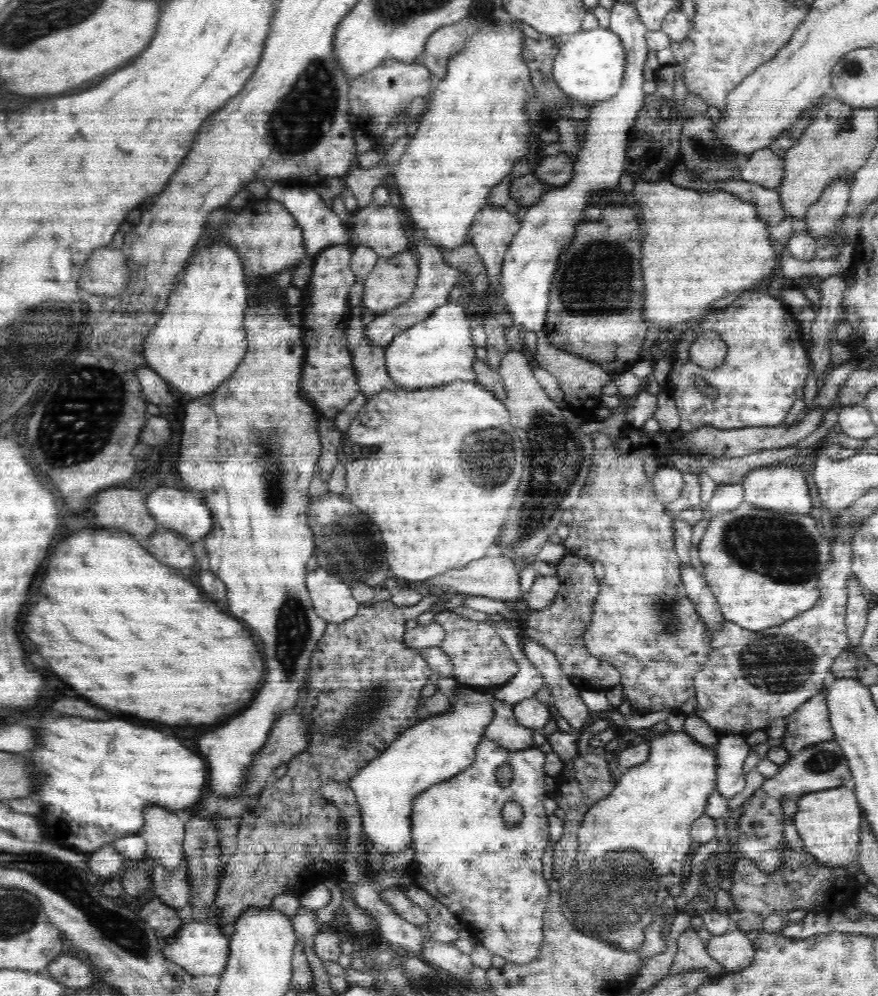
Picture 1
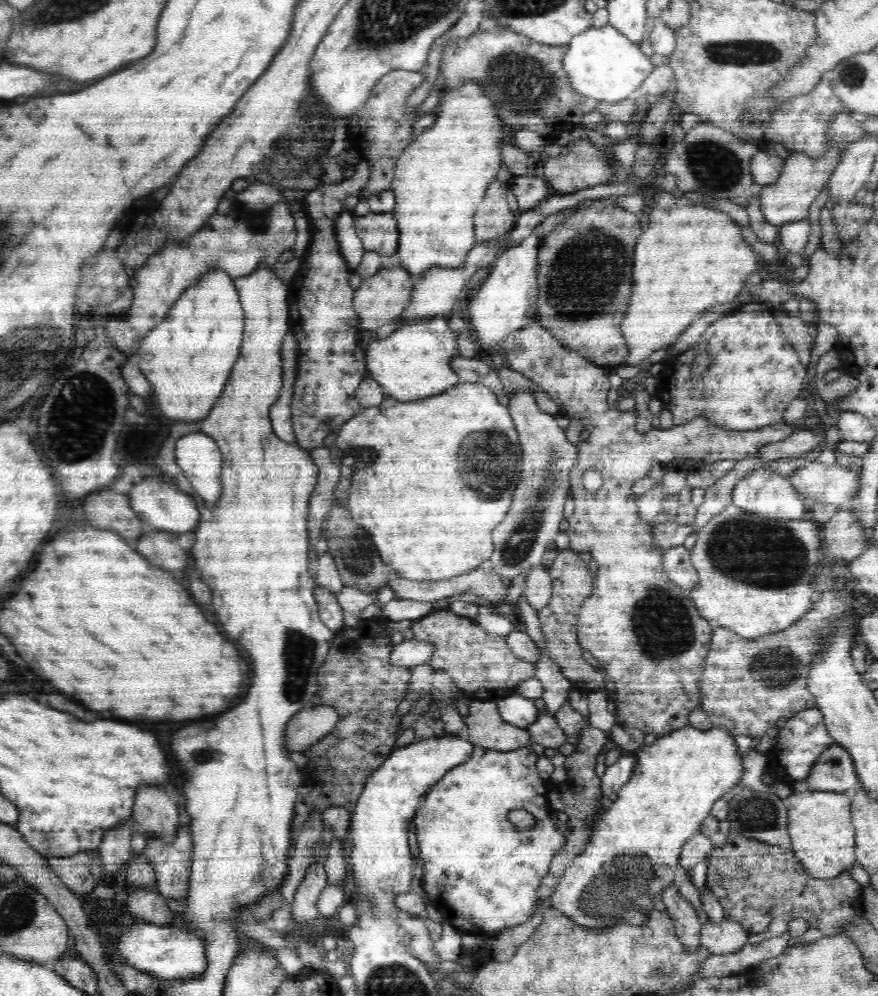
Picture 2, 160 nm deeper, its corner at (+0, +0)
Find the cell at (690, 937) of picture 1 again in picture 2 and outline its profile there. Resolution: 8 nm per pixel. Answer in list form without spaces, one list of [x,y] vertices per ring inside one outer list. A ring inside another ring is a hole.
[[[675,885],[662,889],[661,899],[666,906],[665,911],[672,919],[680,942],[688,947],[688,951],[699,949],[701,946],[700,932],[702,924],[694,906],[678,891]]]

